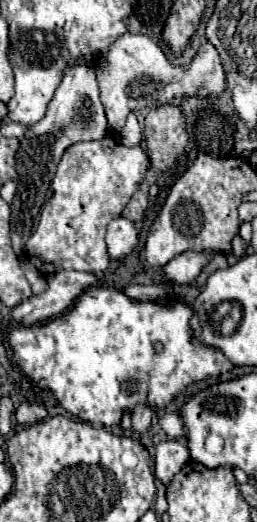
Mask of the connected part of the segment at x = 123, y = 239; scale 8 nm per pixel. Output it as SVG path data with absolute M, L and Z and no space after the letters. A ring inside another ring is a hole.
M120 216L108 224L106 246L110 260L126 258L136 248L136 244L138 244L138 232L130 220Z

